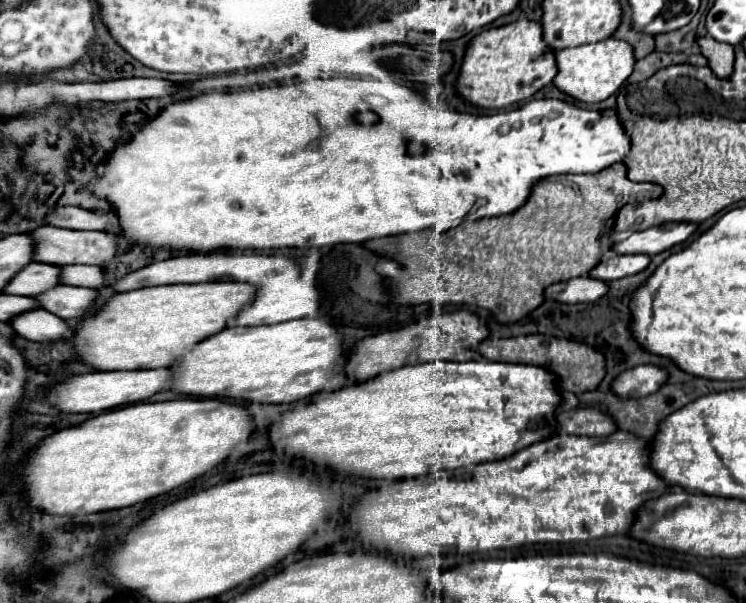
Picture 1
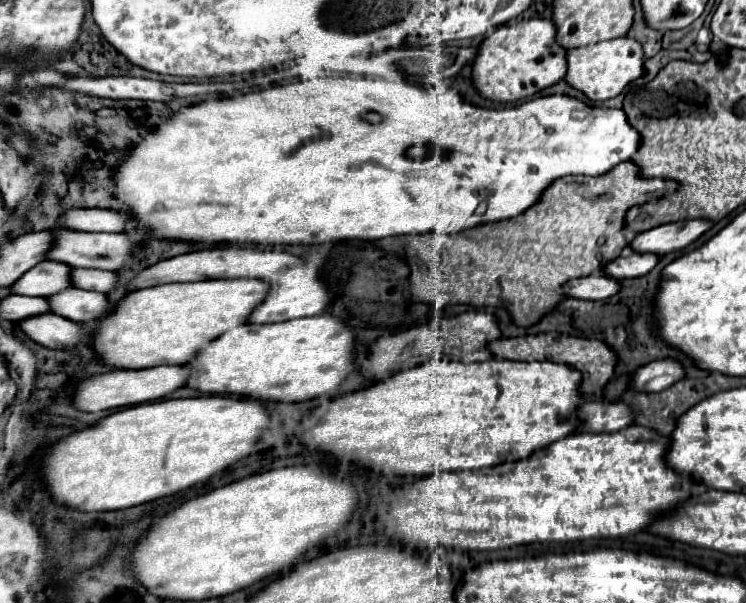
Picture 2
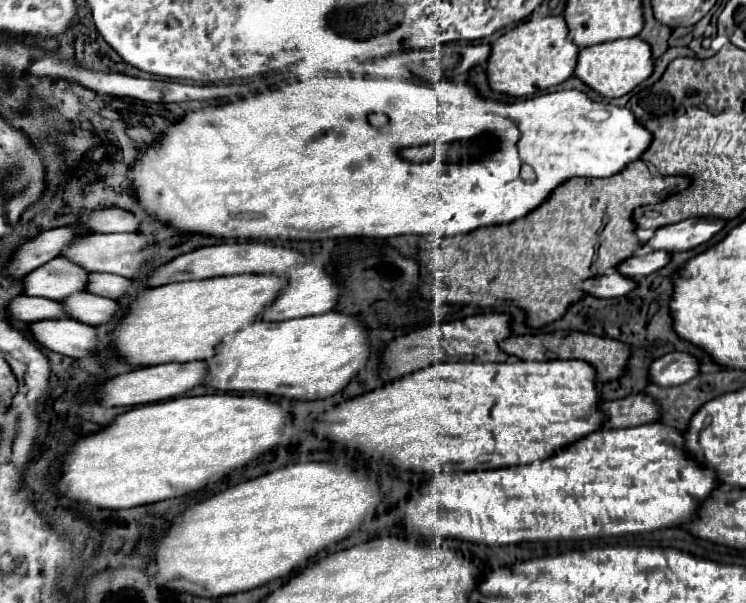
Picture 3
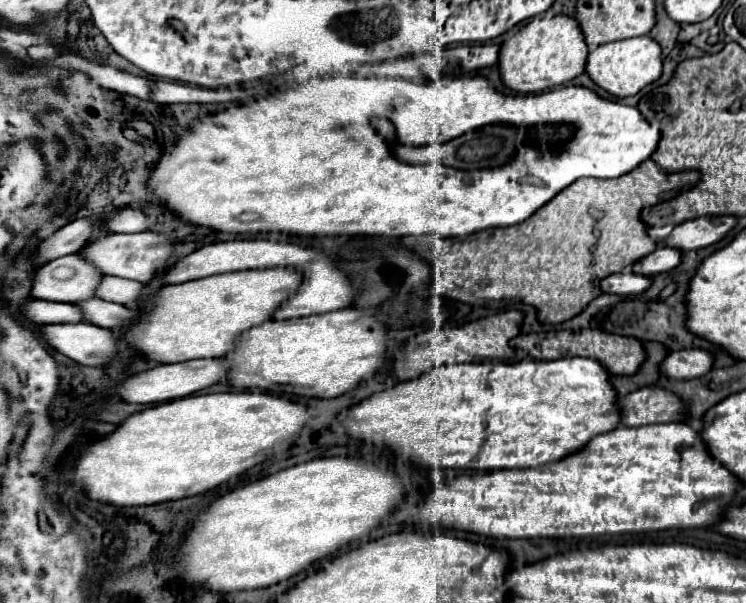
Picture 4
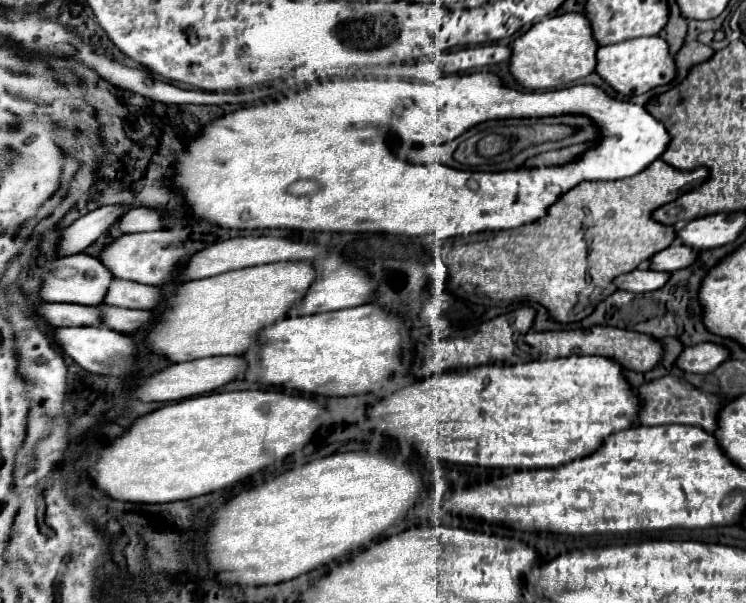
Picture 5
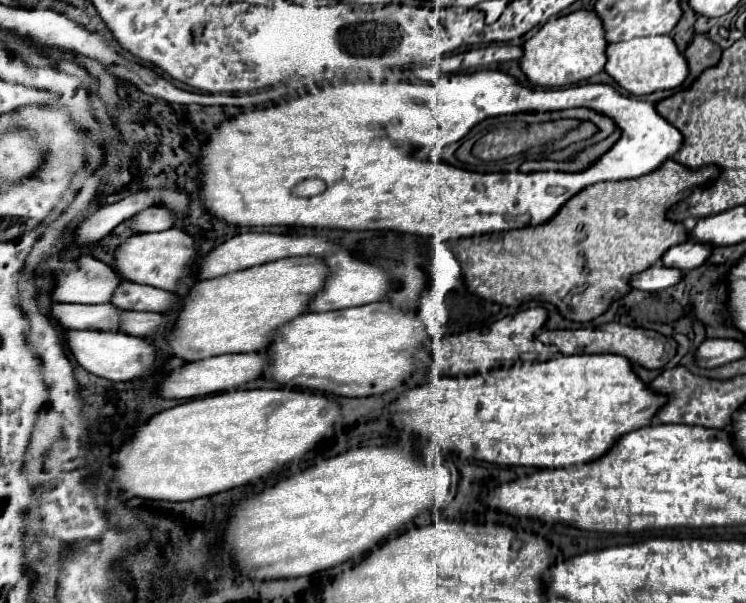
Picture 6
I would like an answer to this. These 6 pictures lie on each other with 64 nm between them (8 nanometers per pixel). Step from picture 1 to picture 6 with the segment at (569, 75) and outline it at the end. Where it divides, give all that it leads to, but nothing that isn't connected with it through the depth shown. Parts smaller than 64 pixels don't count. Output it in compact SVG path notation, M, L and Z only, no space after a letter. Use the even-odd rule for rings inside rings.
M646 36L646 38L634 38L628 42L610 44L608 50L608 62L606 72L628 92L636 96L652 94L656 90L674 90L680 88L688 78L688 60L678 50L678 44L672 36Z

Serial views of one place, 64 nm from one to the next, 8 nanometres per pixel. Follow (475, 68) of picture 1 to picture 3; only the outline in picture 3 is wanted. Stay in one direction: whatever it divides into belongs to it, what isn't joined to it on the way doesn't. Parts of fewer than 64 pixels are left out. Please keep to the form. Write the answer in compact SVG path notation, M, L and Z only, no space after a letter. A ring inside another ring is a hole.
M562 16L548 18L530 18L518 28L514 26L504 36L492 42L492 54L488 60L488 78L490 86L496 92L504 92L516 98L532 96L534 90L546 90L550 86L558 86L570 76L574 76L574 68L578 64L580 48L570 40L568 24Z

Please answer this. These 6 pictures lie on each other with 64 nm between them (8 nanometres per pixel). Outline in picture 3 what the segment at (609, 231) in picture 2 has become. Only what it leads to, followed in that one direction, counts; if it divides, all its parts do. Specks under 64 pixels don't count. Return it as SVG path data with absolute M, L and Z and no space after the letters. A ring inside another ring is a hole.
M636 160L618 176L606 180L572 178L564 182L542 206L512 224L478 228L464 236L436 242L432 236L398 236L390 238L388 244L398 246L402 254L422 264L424 280L420 292L426 298L450 304L474 302L476 306L494 304L498 298L514 300L528 312L528 326L540 328L560 320L570 302L586 296L578 290L578 284L590 280L594 266L598 276L610 274L620 260L642 248L634 234L634 208L664 200L688 186L688 176L660 176L648 170L644 160Z

